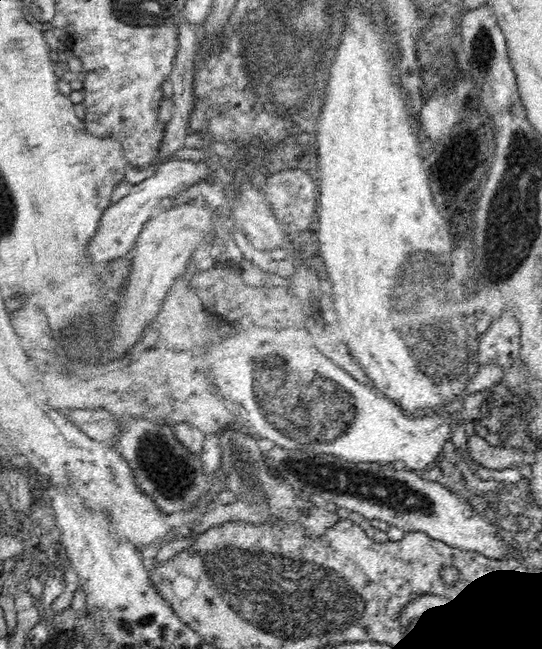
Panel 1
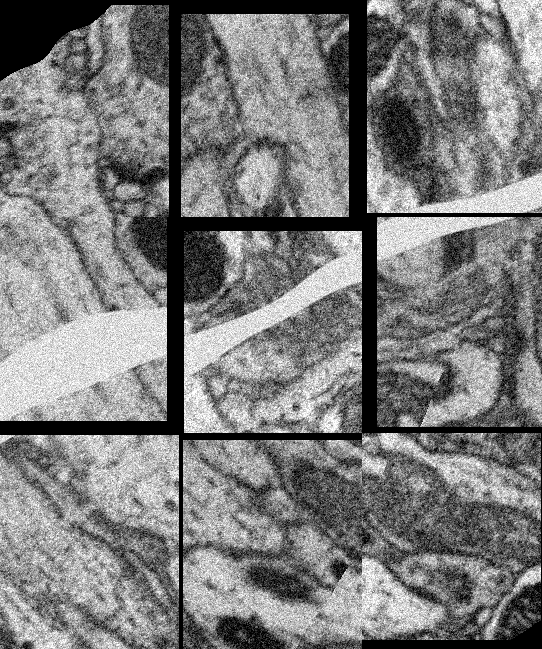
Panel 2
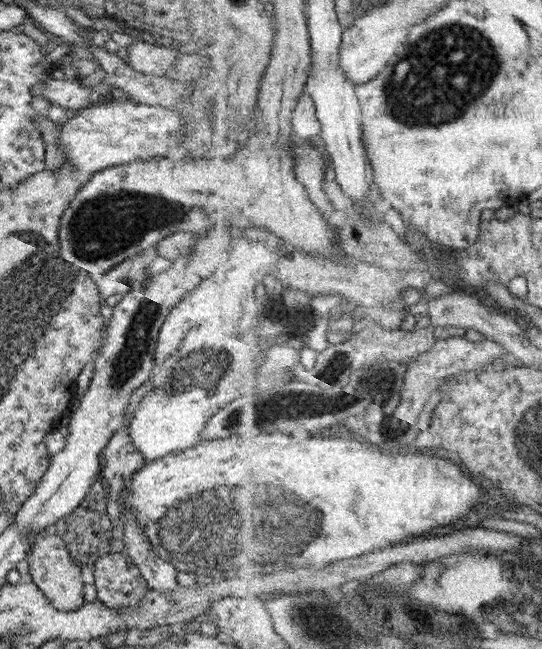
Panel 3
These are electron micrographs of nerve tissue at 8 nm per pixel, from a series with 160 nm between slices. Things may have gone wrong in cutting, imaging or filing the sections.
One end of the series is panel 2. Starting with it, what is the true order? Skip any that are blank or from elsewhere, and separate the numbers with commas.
2, 1, 3

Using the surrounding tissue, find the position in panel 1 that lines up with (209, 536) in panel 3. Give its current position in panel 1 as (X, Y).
(450, 349)

